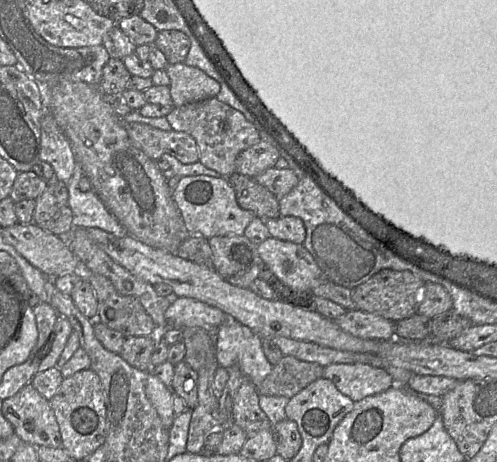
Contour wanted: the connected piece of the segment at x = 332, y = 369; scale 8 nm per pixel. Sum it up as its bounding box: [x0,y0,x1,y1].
[323,363,396,402]

